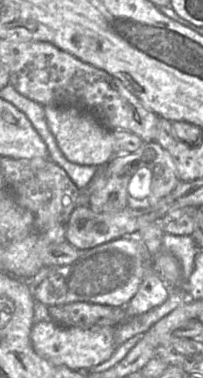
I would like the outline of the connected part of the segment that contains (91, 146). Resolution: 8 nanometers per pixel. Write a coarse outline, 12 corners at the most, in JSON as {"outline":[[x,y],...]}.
{"outline":[[44,106],[64,157],[102,166],[111,130],[72,106]]}

